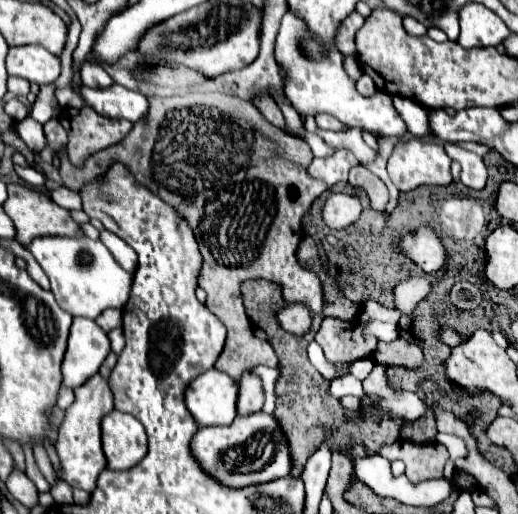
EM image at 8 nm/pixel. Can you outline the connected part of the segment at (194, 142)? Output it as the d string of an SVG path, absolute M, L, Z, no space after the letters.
M184 94L174 98L154 96L148 100L148 118L134 124L134 130L122 142L88 156L82 166L74 166L68 158L68 148L62 146L62 182L78 192L82 184L100 176L112 162L124 162L138 182L146 184L164 202L178 208L178 214L192 226L196 240L198 232L210 232L206 240L198 242L206 266L200 272L198 284L208 294L206 308L218 316L228 330L224 352L214 368L232 376L234 382L240 382L242 372L252 372L258 366L254 374L262 380L266 396L262 410L272 414L276 402L274 382L278 378L278 368L274 366L278 366L278 358L272 346L264 342L266 334L260 328L254 334L262 340L252 334L248 316L242 308L240 284L250 278L264 278L282 286L286 304L304 304L286 306L278 312L280 326L292 334L308 332L312 322L308 308L316 314L324 310L320 278L300 266L296 258L302 240L302 216L326 190L322 180L314 180L306 172L314 154L308 142L274 128L258 114L254 104L240 98L224 94Z

